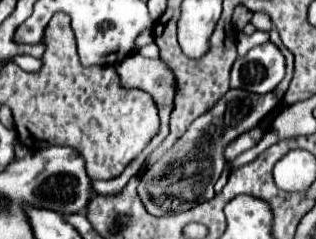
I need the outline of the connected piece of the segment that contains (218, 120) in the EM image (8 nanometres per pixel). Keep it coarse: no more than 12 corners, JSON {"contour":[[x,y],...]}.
{"contour":[[294,55],[272,93],[230,89],[140,181],[150,215],[214,197],[224,147],[284,97]]}

